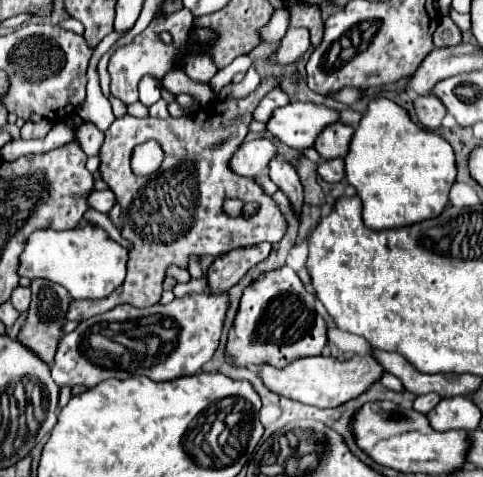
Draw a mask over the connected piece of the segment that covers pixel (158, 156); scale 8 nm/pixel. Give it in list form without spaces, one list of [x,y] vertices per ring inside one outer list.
[[[147,141],[135,147],[131,155],[131,169],[139,177],[149,177],[163,163],[163,149],[157,141]]]

